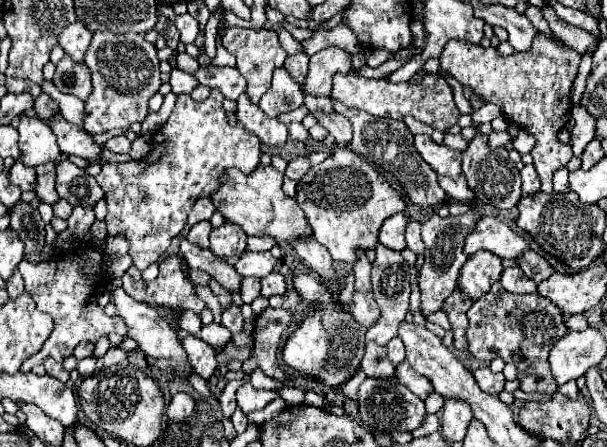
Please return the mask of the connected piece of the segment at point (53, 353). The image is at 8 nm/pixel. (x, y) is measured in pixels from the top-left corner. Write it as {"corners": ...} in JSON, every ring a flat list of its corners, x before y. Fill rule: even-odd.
{"corners":[[79,250,61,252,49,260,37,262,37,264,33,264,29,260,23,260,19,264,19,272,25,280,25,292,31,294,37,308,41,312,49,314,55,322,55,330,45,340,43,348,23,364,25,372,29,372,37,364,43,364,47,356,55,358,57,362,63,362,65,358,69,358,73,354,73,350,79,342,93,342,95,344,101,336,107,336,111,332,115,332,119,336,127,334,129,328,123,322,123,318,107,316,105,308,97,304,95,292,101,288,101,284,97,280,91,280,83,272,83,266,85,266,85,260,83,260,83,254]]}

